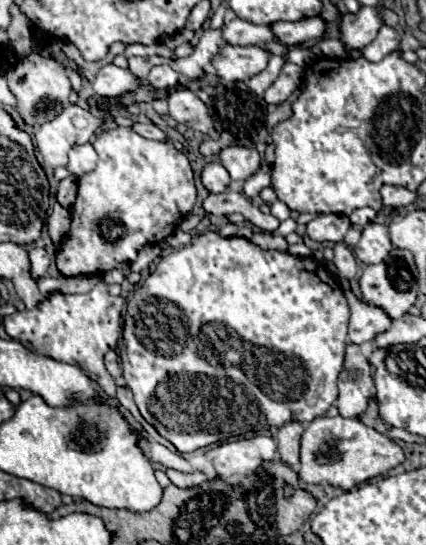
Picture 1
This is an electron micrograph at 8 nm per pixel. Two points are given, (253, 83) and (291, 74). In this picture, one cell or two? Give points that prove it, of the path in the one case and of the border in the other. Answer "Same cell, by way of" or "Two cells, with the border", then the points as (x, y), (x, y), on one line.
Two cells, with the border (263, 97), (263, 95), (266, 93), (266, 90), (278, 79), (278, 76), (282, 71), (282, 66), (284, 66), (285, 62)

